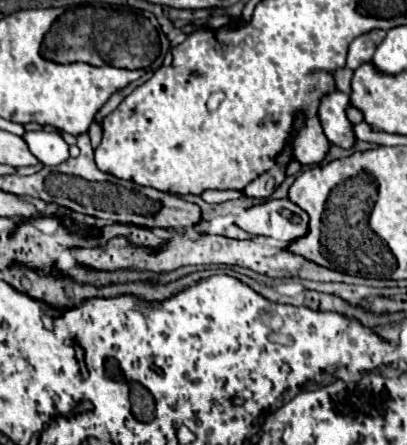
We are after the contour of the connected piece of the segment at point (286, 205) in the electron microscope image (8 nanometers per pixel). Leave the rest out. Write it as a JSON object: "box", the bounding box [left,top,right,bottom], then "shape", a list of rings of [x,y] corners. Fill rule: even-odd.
{"box":[236,200,308,244],"shape":[[[264,200],[252,208],[244,208],[236,222],[248,234],[272,236],[280,242],[292,244],[296,238],[308,234],[308,214],[294,202],[286,200]]]}

